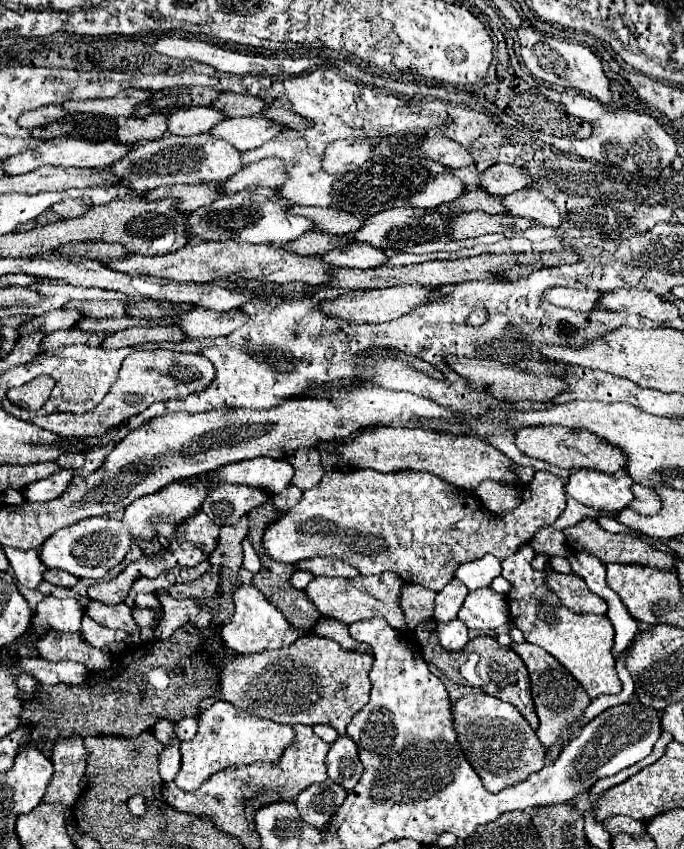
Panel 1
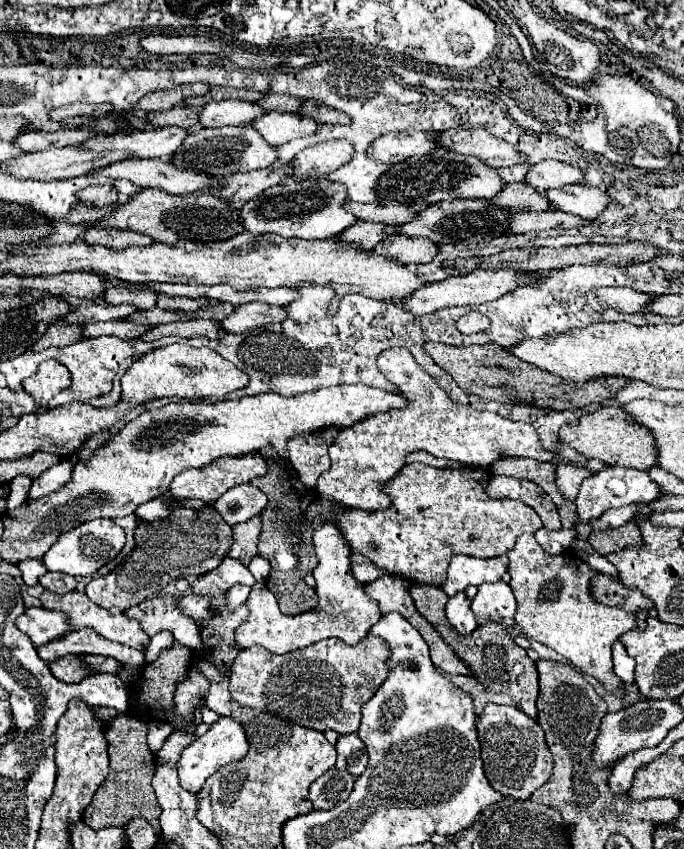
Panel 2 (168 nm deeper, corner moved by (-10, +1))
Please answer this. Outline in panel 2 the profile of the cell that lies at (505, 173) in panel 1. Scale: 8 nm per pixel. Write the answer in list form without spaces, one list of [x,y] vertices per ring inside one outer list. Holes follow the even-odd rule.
[[[540,161],[528,169],[524,183],[536,187],[538,191],[548,191],[552,187],[578,183],[580,179],[582,179],[580,169],[572,165],[564,165],[560,161]]]

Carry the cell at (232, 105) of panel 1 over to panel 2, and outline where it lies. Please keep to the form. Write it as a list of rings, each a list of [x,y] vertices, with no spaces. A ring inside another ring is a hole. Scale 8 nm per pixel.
[[[262,95],[258,101],[258,107],[264,111],[278,111],[278,113],[296,113],[300,107],[300,99],[288,97],[288,95]]]

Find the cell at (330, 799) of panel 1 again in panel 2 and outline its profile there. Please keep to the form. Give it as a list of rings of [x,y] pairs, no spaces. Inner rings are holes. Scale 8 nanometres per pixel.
[[[332,767],[324,775],[320,775],[312,785],[310,785],[310,801],[314,809],[318,811],[328,811],[342,799],[348,799],[354,787],[354,777],[344,771]]]

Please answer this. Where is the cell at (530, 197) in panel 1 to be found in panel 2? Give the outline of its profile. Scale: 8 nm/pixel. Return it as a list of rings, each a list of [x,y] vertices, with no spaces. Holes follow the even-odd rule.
[[[564,185],[562,189],[548,189],[548,203],[552,209],[580,215],[584,219],[594,219],[602,213],[608,197],[600,189],[590,189],[584,185]]]

